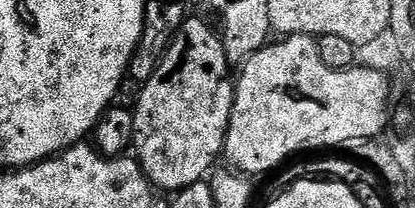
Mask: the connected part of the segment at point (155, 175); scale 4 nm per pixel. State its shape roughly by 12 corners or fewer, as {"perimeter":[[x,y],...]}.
{"perimeter":[[181,25],[140,87],[132,149],[158,191],[210,177],[231,130],[225,44]]}

